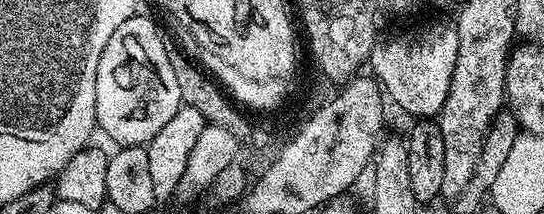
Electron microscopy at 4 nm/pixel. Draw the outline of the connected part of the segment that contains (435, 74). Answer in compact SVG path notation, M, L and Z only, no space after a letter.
M434 21L431 25L422 25L411 33L398 33L387 41L375 40L374 50L370 52L368 62L373 76L384 90L385 96L390 97L406 113L411 113L414 119L434 119L444 107L444 99L448 99L448 87L452 83L452 71L456 63L458 50L458 26L446 21Z

